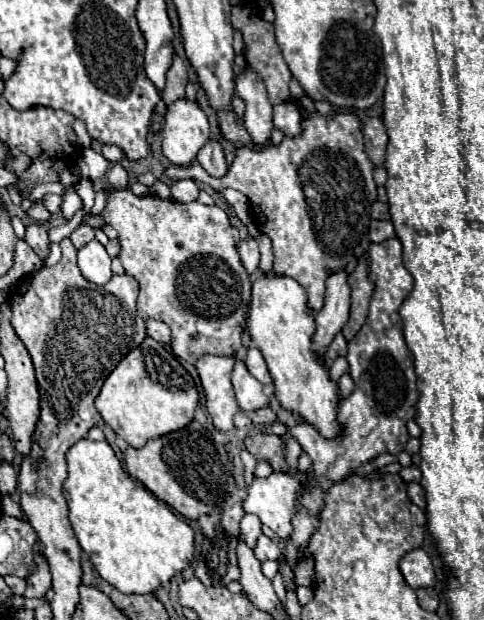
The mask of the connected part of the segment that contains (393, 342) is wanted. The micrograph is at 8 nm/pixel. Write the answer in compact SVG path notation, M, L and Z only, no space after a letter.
M391 238L391 240L385 240L385 242L379 242L379 244L371 244L369 248L369 268L371 268L371 280L375 282L375 292L373 292L373 298L371 298L371 306L369 306L369 316L367 316L367 322L363 324L363 328L359 330L359 334L349 342L349 354L347 354L347 360L349 360L349 374L351 378L355 380L355 390L349 398L341 400L339 404L339 422L343 426L343 434L335 440L325 440L319 432L315 432L313 426L301 422L301 424L295 424L289 428L289 434L303 446L303 450L311 456L313 460L313 468L315 468L315 478L317 478L317 488L309 490L305 484L301 486L301 506L299 506L299 514L293 518L293 534L291 538L287 540L287 552L285 552L285 560L287 564L281 566L281 574L283 574L283 580L285 580L285 588L287 590L295 590L295 582L293 582L293 564L299 562L299 546L307 546L307 540L313 532L313 528L317 526L317 518L319 518L319 510L323 506L323 494L327 492L327 488L335 482L341 482L345 480L345 476L357 468L359 464L379 456L379 454L399 454L405 450L405 444L409 440L409 434L407 434L407 420L415 418L417 410L415 410L415 404L419 400L419 392L417 392L417 386L415 386L415 370L413 370L413 354L411 350L407 348L407 342L403 338L403 320L399 316L399 308L401 304L405 302L405 298L409 296L411 288L413 288L413 278L411 274L405 270L403 266L403 256L401 256L401 242L399 238Z

